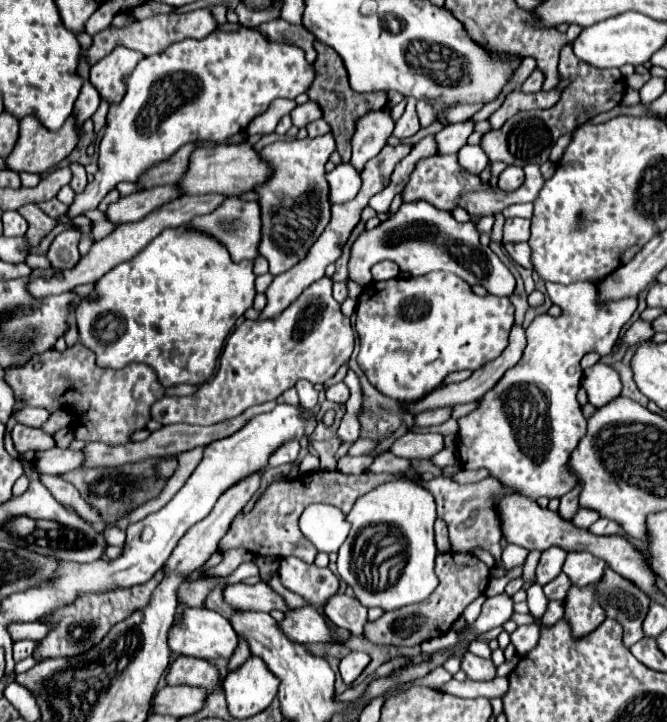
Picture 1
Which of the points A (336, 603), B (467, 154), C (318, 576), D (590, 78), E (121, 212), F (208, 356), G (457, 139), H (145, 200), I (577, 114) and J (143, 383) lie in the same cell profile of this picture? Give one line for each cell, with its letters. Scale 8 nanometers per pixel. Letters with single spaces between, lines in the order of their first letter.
A
B
C
D I
E H
F
G
J

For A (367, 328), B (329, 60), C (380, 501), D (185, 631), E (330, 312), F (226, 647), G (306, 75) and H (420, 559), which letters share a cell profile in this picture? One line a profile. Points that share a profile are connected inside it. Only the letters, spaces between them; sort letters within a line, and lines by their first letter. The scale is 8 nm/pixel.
A
B
C H
D F
E
G

